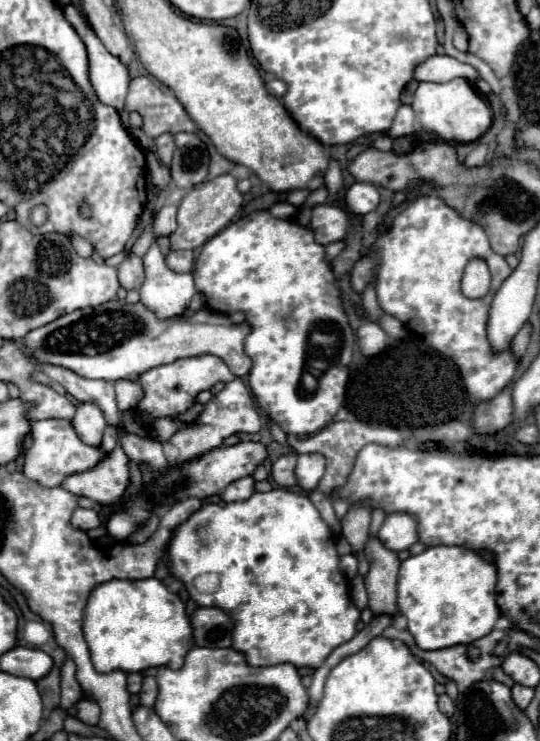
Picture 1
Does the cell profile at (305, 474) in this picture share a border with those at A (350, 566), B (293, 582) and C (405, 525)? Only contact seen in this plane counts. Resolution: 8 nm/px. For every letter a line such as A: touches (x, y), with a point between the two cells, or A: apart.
A: apart
B: touches (301, 490)
C: apart

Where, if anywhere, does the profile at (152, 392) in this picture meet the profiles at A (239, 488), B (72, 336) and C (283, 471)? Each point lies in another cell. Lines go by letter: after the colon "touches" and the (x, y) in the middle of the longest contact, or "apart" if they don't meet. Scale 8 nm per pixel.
A: apart
B: touches (191, 357)
C: apart

